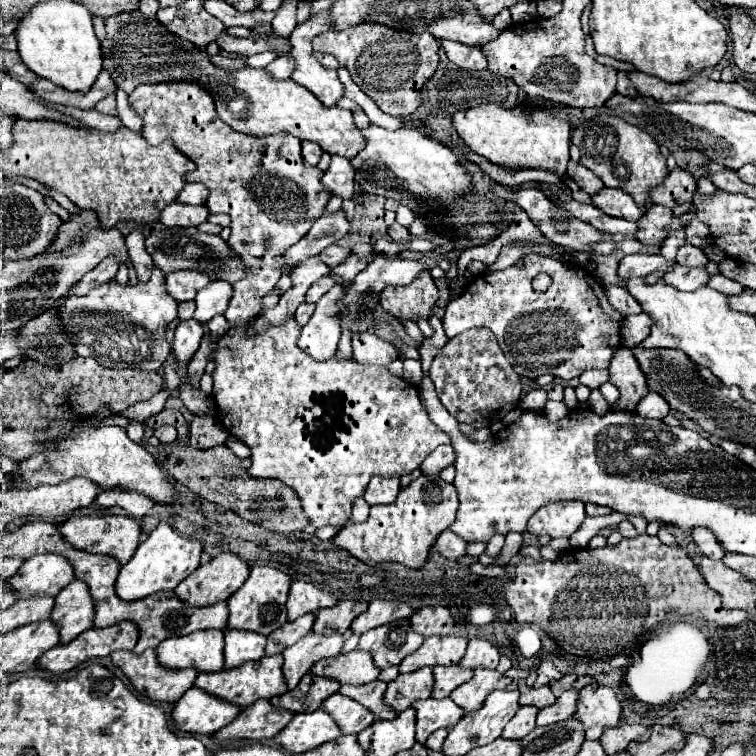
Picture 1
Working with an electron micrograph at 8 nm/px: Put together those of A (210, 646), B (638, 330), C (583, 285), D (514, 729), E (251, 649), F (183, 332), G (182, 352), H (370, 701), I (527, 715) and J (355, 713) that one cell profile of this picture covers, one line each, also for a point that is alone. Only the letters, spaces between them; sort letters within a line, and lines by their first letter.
A
B
C
D I
E
F G
H
J

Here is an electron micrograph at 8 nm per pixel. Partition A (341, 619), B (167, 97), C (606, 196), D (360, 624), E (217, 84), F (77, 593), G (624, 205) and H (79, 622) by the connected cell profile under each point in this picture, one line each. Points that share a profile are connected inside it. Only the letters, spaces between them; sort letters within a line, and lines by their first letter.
A
B
C G
D
E
F H

